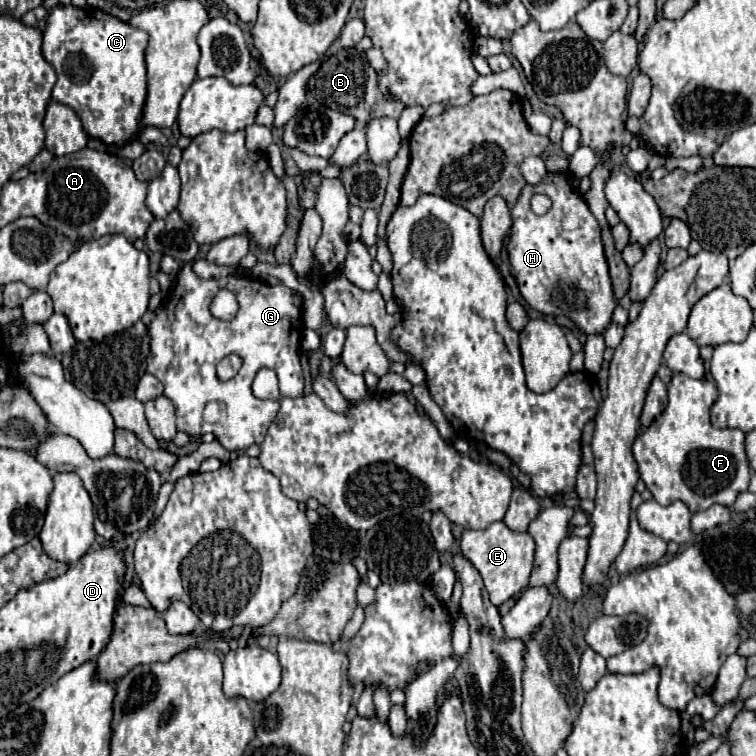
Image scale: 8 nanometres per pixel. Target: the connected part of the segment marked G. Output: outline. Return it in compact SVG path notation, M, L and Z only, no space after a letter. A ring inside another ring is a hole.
M184 264L168 304L150 324L152 340L148 358L148 372L164 384L164 396L176 406L178 430L184 430L192 438L212 432L226 450L246 450L252 444L264 442L268 428L280 410L280 402L256 398L252 394L252 382L258 370L270 368L278 376L280 398L302 396L304 376L298 356L304 330L300 324L302 304L302 294L284 284L270 286L260 278L250 276L204 280L190 264ZM222 288L230 290L240 306L236 316L228 322L210 314L210 304ZM228 354L238 354L242 358L242 368L232 380L218 382L216 364ZM210 402L220 406L218 418L212 422L204 418L204 410Z

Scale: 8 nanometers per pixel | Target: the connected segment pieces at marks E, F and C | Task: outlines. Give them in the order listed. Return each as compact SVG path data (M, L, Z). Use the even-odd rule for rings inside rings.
M494 522L486 530L464 530L460 538L460 548L462 556L468 558L480 572L484 586L490 594L490 602L494 606L500 606L528 586L536 552L536 544L530 534L514 532L504 522Z
M674 374L668 386L668 404L644 434L634 442L634 460L640 478L660 506L682 500L692 512L712 504L732 506L736 496L748 490L750 464L742 430L718 430L710 422L710 410L718 400L718 388L710 380L694 380Z
M56 6L50 10L44 30L44 46L42 54L56 70L56 84L52 90L52 100L58 104L70 106L78 118L82 120L82 126L88 136L102 140L104 144L116 144L124 146L130 140L138 138L142 132L142 108L146 102L146 64L144 64L144 50L148 44L148 34L140 28L130 26L128 22L118 20L116 16L110 16L96 8L74 8L68 6Z

